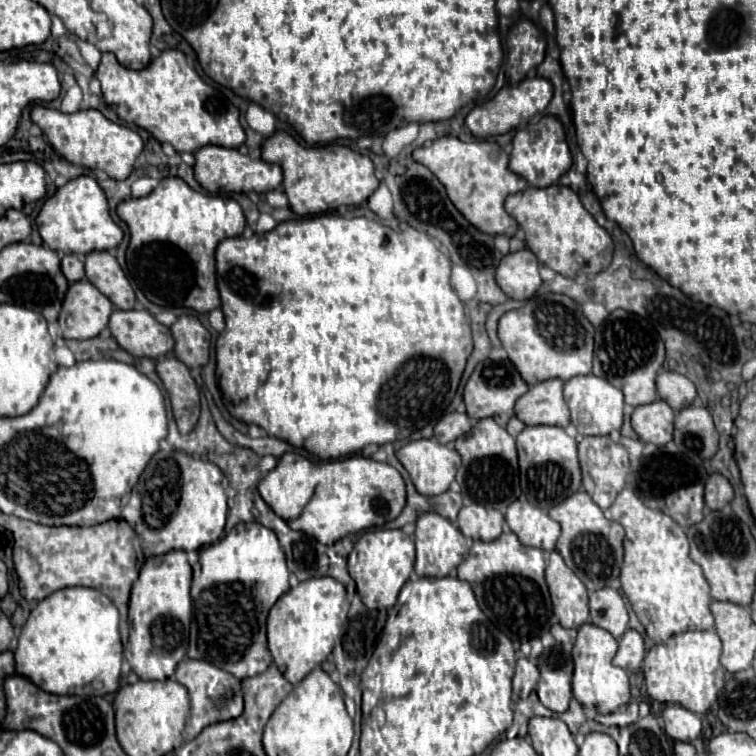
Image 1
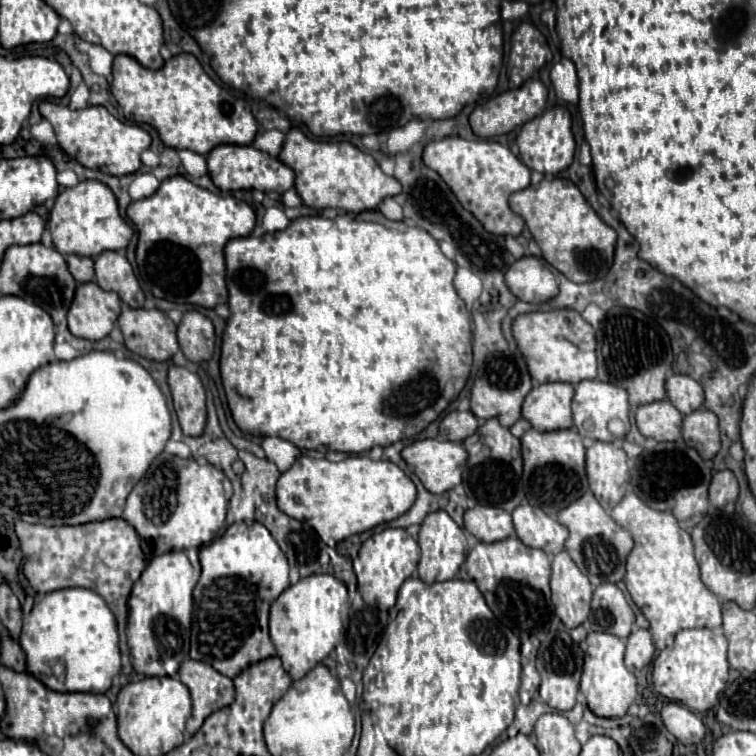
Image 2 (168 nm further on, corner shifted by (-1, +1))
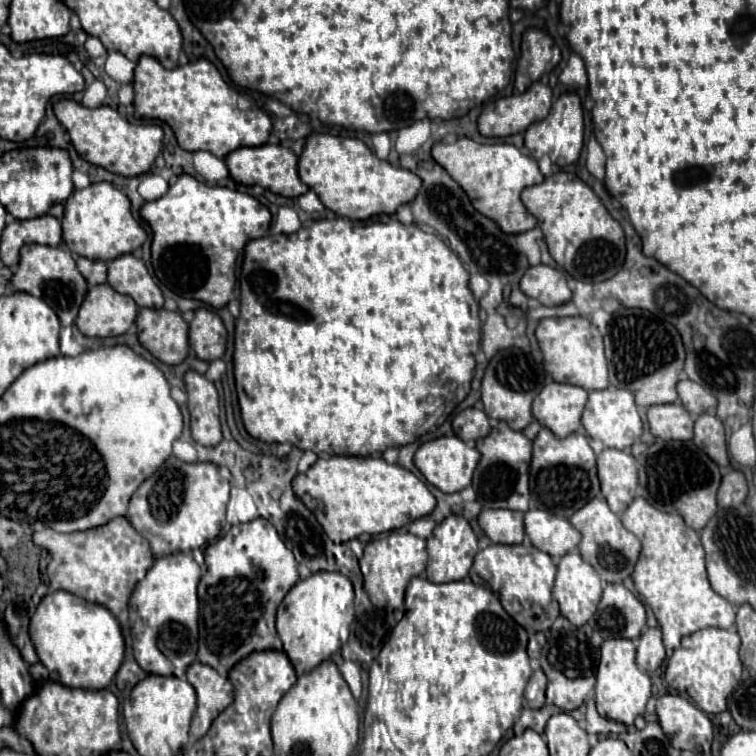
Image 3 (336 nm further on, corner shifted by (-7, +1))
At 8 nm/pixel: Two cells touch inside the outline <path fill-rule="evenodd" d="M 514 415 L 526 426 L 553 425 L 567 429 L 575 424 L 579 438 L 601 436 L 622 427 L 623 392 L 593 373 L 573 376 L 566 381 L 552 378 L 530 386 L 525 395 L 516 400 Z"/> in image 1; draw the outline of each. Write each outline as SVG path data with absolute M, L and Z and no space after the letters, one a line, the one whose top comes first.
M593 373L573 376L564 381L564 400L569 407L572 428L579 430L579 438L583 436L601 436L611 430L619 430L623 424L623 392L605 378L594 376Z
M544 380L530 386L524 396L516 400L514 415L526 426L553 425L569 428L570 411L564 400L564 381Z

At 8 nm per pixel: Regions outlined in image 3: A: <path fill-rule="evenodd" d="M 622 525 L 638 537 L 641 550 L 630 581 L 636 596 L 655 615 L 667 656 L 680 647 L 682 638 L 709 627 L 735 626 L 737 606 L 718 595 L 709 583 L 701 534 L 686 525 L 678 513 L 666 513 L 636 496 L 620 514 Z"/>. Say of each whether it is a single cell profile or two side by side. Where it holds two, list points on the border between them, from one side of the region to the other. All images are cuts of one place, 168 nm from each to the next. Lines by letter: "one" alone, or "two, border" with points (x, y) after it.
A: one

